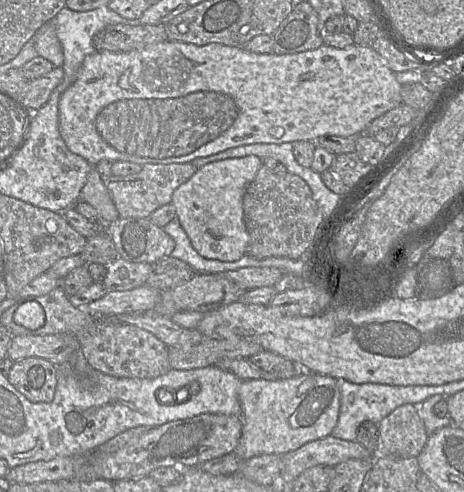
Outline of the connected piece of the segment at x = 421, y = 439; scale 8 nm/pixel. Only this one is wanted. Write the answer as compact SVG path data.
M405 404L395 409L378 425L382 453L401 458L417 457L425 447L428 434L418 407Z

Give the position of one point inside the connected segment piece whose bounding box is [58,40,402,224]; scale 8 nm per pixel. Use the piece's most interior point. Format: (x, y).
(169, 102)

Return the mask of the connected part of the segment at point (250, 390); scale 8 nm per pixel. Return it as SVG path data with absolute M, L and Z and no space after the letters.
M316 372L274 381L266 379L243 380L239 387L243 429L233 452L242 460L248 460L261 454L284 455L297 450L308 442L331 435L339 417L340 383L341 381L338 379Z

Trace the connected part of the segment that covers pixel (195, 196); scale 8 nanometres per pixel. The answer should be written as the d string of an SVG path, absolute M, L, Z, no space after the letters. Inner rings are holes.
M255 155L206 164L173 193L171 203L193 248L203 257L232 262L247 253L250 236L244 221L243 198L262 165Z

